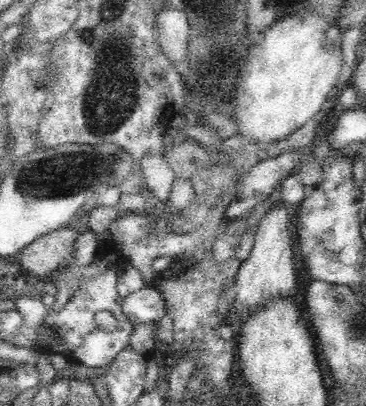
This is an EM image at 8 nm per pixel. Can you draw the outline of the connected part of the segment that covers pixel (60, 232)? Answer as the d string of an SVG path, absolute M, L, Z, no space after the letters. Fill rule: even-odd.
M58 228L33 240L16 258L20 260L24 272L32 272L30 278L48 278L71 260L78 235L70 228Z

